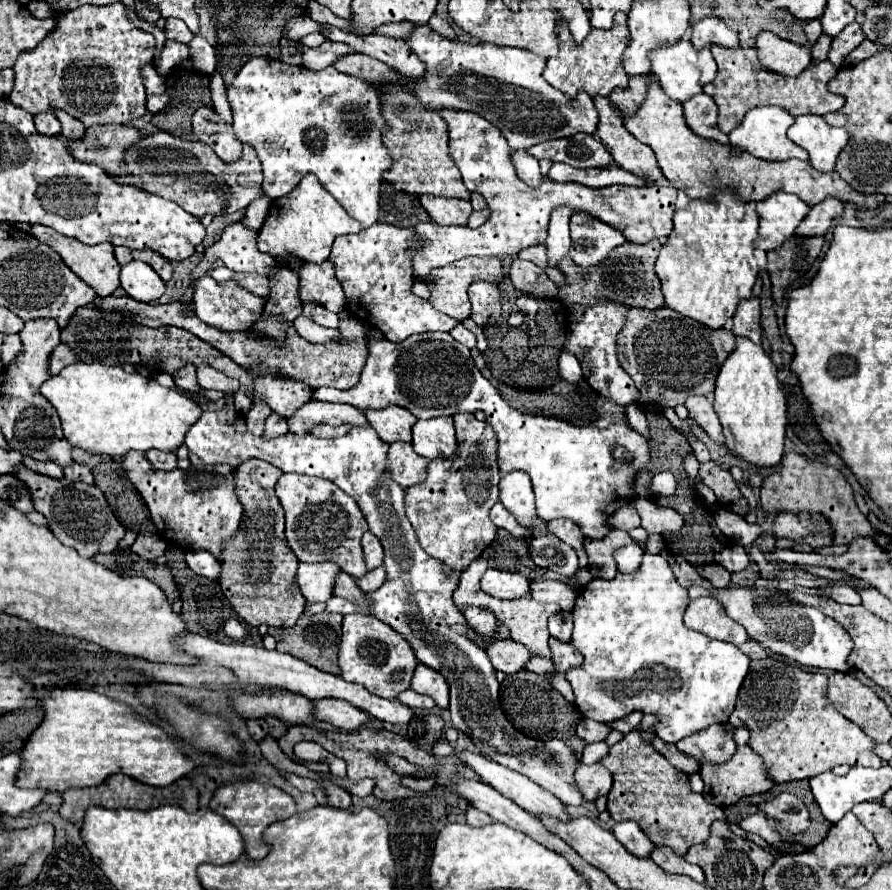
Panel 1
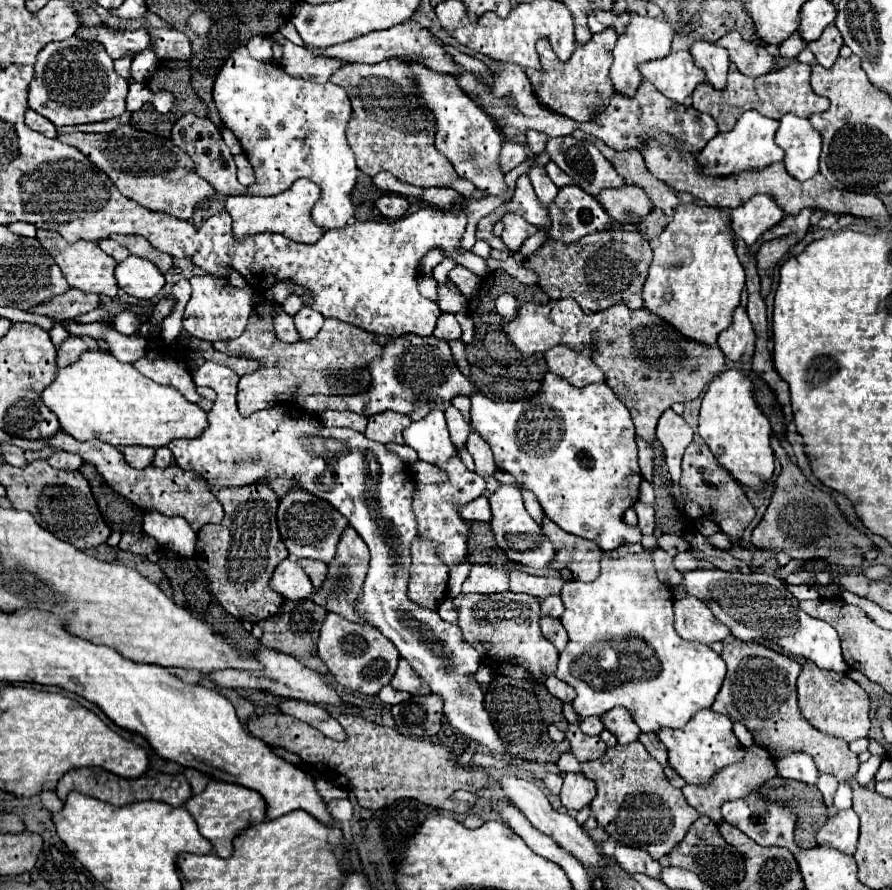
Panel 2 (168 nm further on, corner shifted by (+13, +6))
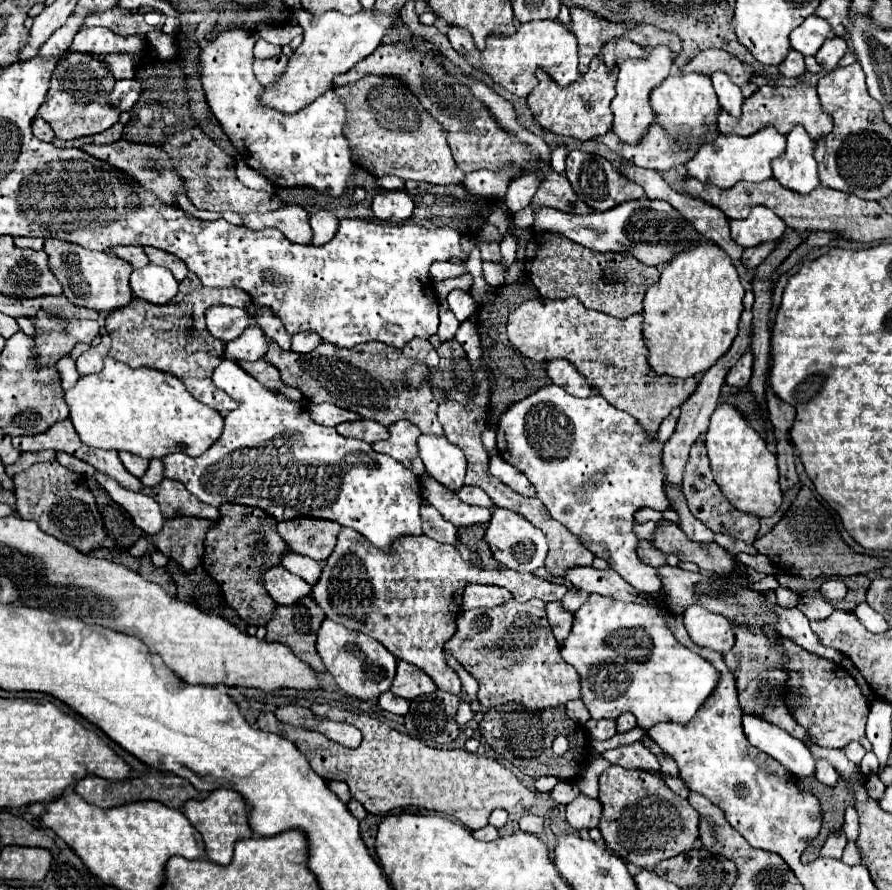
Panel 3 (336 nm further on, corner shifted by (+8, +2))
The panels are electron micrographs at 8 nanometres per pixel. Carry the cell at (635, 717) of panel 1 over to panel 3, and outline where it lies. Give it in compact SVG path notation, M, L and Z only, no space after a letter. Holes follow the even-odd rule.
M625 712L625 714L621 714L619 718L617 718L617 730L619 732L629 732L629 730L633 730L635 728L635 716L633 714L629 714L629 712Z

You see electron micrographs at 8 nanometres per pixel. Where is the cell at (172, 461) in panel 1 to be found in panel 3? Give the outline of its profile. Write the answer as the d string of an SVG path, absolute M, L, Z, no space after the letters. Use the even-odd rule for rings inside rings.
M119 452L119 458L123 462L123 466L135 474L137 478L141 478L141 474L145 474L147 466L149 466L149 460L147 458L141 458L141 456L135 456L135 454L129 454L129 452Z

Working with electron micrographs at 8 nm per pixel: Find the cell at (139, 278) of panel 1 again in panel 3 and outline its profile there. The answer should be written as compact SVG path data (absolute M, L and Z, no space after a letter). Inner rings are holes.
M147 264L143 268L135 268L129 278L131 290L137 298L151 304L167 304L177 294L179 282L167 268L157 264Z

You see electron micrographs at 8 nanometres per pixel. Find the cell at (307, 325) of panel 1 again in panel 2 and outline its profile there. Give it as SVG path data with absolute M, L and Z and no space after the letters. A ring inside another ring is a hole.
M282 306L274 308L274 332L280 342L298 342L300 336L294 330L294 318L282 310Z

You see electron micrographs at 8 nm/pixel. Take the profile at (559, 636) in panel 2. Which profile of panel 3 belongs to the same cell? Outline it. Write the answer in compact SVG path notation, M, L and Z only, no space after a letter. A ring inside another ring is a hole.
M549 602L547 604L547 618L549 618L549 626L557 638L557 642L565 642L565 638L569 636L571 624L573 624L573 614L569 614L567 610L563 610L561 602Z

